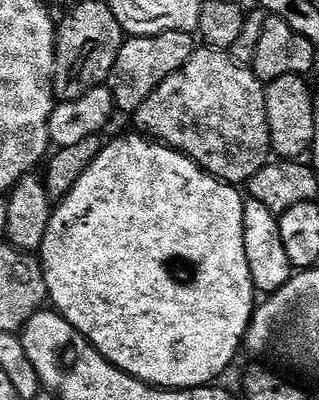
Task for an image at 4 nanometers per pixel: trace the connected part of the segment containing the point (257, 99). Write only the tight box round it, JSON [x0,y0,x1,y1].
[136,46,273,185]

